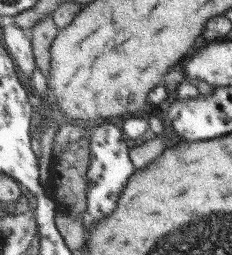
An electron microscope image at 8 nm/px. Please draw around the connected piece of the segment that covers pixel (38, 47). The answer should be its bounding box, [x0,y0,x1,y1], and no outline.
[30,16,58,82]

